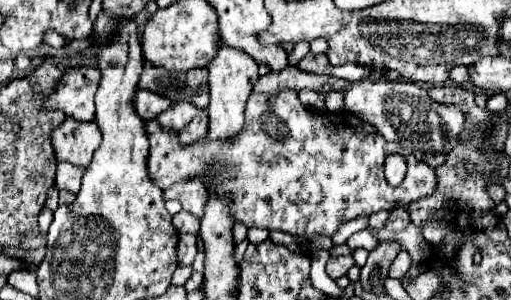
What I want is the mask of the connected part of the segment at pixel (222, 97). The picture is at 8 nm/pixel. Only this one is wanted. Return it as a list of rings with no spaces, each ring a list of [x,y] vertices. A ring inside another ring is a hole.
[[[223,45],[219,49],[217,57],[209,63],[207,69],[209,69],[211,103],[207,107],[209,129],[207,129],[205,139],[207,141],[231,141],[243,129],[243,121],[245,121],[243,111],[245,111],[245,105],[247,105],[247,97],[251,95],[253,85],[259,79],[257,63],[247,53],[241,53],[239,49],[233,49],[233,47]]]

